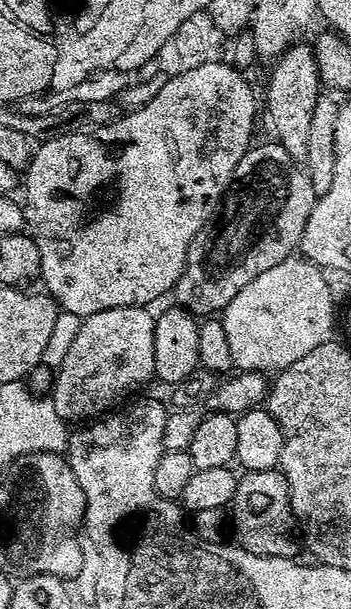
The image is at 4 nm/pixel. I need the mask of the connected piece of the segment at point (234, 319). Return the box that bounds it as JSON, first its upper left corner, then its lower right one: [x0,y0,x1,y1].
[220,255,335,372]

